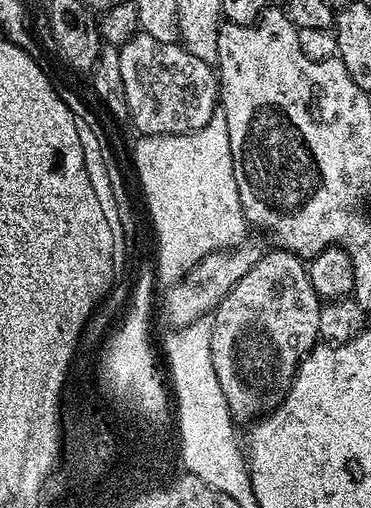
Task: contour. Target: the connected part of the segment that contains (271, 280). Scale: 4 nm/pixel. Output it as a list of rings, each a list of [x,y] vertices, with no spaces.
[[[265,251],[260,260],[242,274],[240,281],[211,313],[210,354],[214,358],[214,374],[218,374],[222,394],[226,394],[228,409],[236,422],[251,421],[271,412],[284,399],[301,360],[320,340],[318,314],[322,301],[310,282],[307,263],[293,252],[271,251]]]

